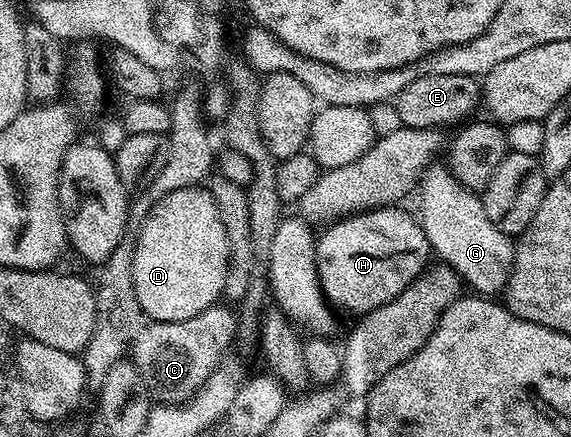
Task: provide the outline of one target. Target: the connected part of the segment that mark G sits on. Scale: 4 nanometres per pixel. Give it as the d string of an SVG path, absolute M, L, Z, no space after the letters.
M444 163L428 166L420 179L419 223L424 228L428 248L450 266L469 290L480 295L496 295L508 284L516 247L509 234L498 231L486 215L484 198L475 189L466 188Z

